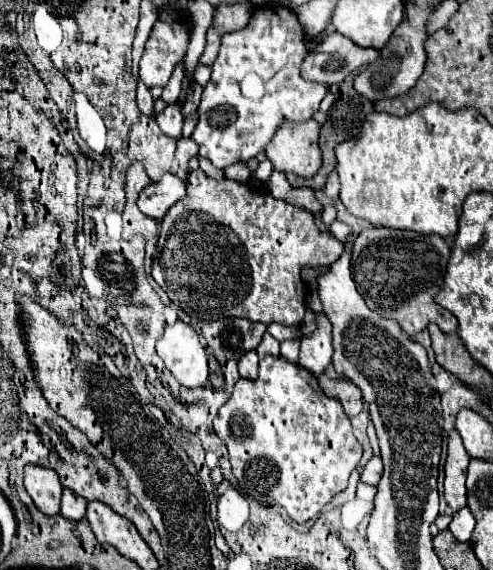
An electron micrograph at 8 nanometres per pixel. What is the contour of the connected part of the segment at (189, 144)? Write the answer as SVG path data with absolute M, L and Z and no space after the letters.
M180 138L178 140L178 148L176 148L176 158L180 162L188 162L190 158L196 158L196 156L198 156L196 142L192 138Z

